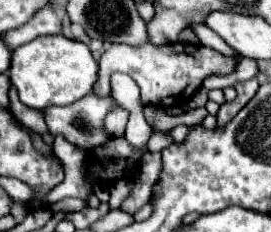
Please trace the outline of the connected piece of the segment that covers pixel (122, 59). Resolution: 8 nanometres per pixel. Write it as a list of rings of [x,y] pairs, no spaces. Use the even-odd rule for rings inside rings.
[[[125,43],[111,45],[99,61],[99,79],[95,83],[93,93],[99,97],[111,95],[109,77],[115,71],[127,73],[133,77],[133,81],[141,89],[141,103],[143,105],[157,105],[157,107],[173,107],[173,105],[185,105],[189,97],[203,85],[207,77],[213,75],[229,75],[235,71],[237,61],[231,57],[225,57],[221,53],[215,53],[213,49],[205,45],[189,45],[189,43],[169,43],[155,47],[151,43],[143,43],[139,47],[131,47]]]

